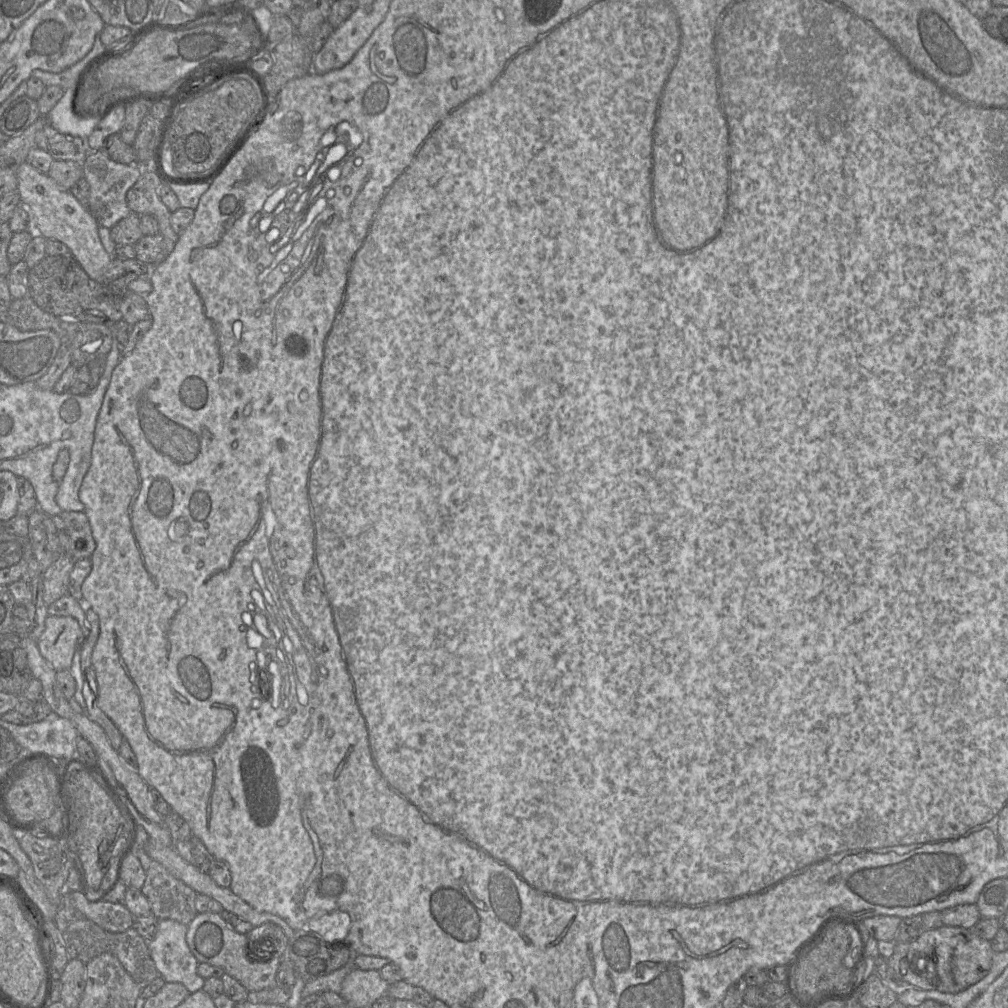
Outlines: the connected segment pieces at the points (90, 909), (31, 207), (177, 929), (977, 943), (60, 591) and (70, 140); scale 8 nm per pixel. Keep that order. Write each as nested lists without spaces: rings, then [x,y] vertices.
[[[79,890],[70,892],[70,899],[77,910],[108,932],[121,933],[133,927],[134,916],[123,903],[89,902]]]
[[[27,161],[18,166],[16,177],[16,193],[32,220],[34,232],[46,240],[56,240],[66,245],[72,257],[89,277],[103,284],[103,275],[112,258],[101,243],[99,224],[88,208],[84,207],[69,190],[59,187],[47,174],[39,172]]]
[[[158,919],[157,931],[151,941],[147,941],[150,956],[159,976],[165,983],[180,983],[190,993],[203,990],[205,979],[197,972],[198,960],[186,942],[187,925],[171,919]]]
[[[945,925],[925,930],[913,941],[883,946],[882,954],[889,966],[907,986],[944,993],[961,992],[984,978],[995,953],[991,942],[978,937],[972,930]]]
[[[61,553],[42,572],[43,600],[47,606],[68,594],[69,575],[75,562],[69,555]]]
[[[48,123],[37,132],[35,146],[48,152],[54,160],[84,164],[87,157],[82,138],[60,133]]]

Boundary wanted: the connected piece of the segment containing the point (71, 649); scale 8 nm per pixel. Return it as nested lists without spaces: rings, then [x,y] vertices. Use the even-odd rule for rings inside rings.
[[[50,616],[37,645],[41,655],[56,670],[69,670],[78,647],[81,629],[70,616]]]

